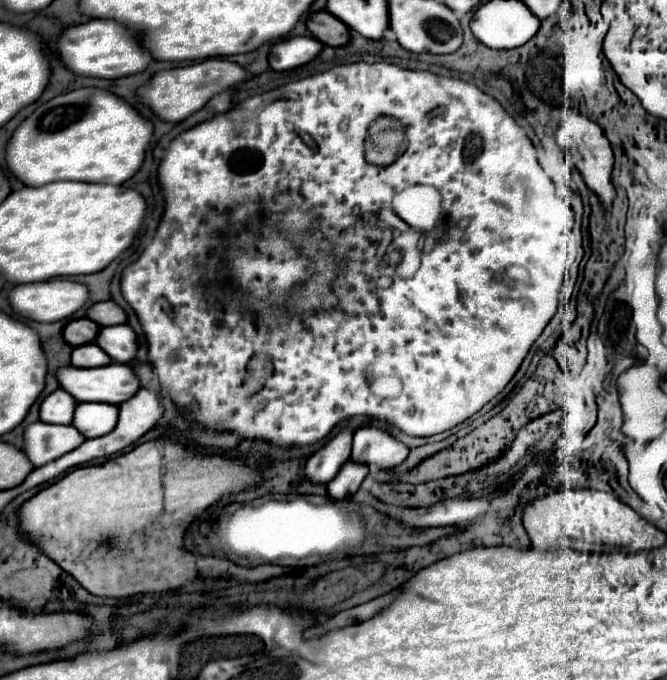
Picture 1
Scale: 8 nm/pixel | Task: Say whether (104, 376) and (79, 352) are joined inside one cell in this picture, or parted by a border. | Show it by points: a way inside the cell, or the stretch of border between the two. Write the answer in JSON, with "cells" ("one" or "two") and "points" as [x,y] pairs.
{"cells":"two","points":[[71,366],[79,367],[83,370],[88,370],[94,367],[105,367],[113,362]]}

